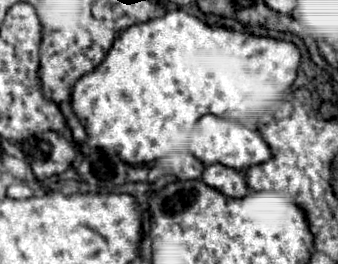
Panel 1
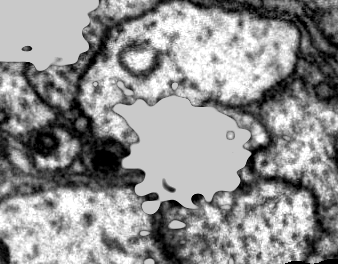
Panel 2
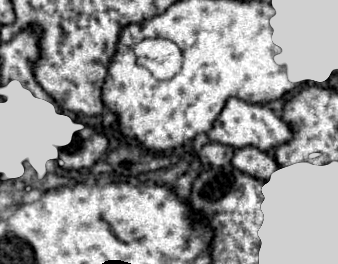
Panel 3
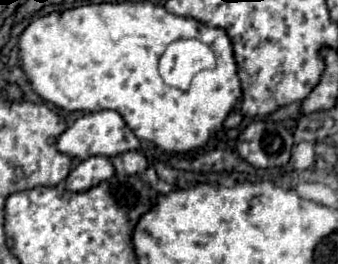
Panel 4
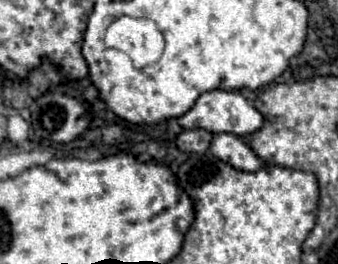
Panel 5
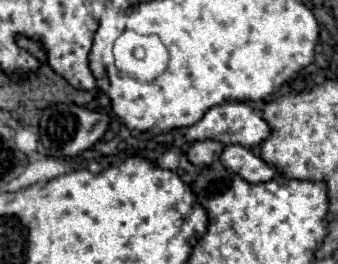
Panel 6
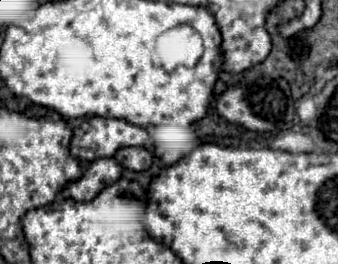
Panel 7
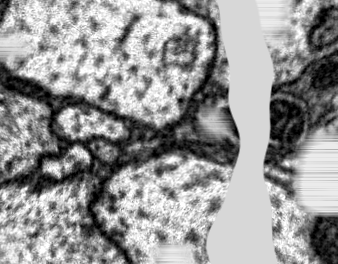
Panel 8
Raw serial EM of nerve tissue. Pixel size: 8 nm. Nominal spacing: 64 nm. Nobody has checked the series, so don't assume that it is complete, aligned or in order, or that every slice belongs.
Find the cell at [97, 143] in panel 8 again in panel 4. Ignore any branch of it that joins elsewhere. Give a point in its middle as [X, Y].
[134, 163]

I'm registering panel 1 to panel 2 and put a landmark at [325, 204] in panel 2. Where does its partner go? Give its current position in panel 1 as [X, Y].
[321, 220]

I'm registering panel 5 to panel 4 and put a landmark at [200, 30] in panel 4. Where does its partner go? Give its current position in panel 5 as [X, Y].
[120, 9]

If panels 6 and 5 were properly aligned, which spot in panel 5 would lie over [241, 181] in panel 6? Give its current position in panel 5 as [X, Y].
[233, 169]

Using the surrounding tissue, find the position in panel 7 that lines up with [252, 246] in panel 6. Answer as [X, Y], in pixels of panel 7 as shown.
[110, 261]

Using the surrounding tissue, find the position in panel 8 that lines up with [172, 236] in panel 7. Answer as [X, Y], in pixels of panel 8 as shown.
[122, 236]

